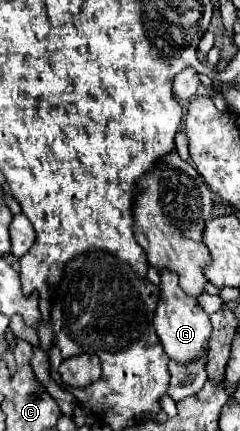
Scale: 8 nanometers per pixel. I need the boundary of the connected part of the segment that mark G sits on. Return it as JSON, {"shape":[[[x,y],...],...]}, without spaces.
{"shape":[[[159,270],[161,274],[161,284],[159,284],[159,300],[157,300],[157,308],[155,308],[155,318],[153,318],[153,326],[157,330],[157,336],[167,352],[169,358],[177,360],[177,362],[189,362],[193,358],[199,358],[203,354],[203,348],[209,342],[211,336],[211,322],[209,316],[205,314],[205,310],[199,306],[197,298],[185,294],[179,286],[179,278],[175,272],[171,270]]]}

